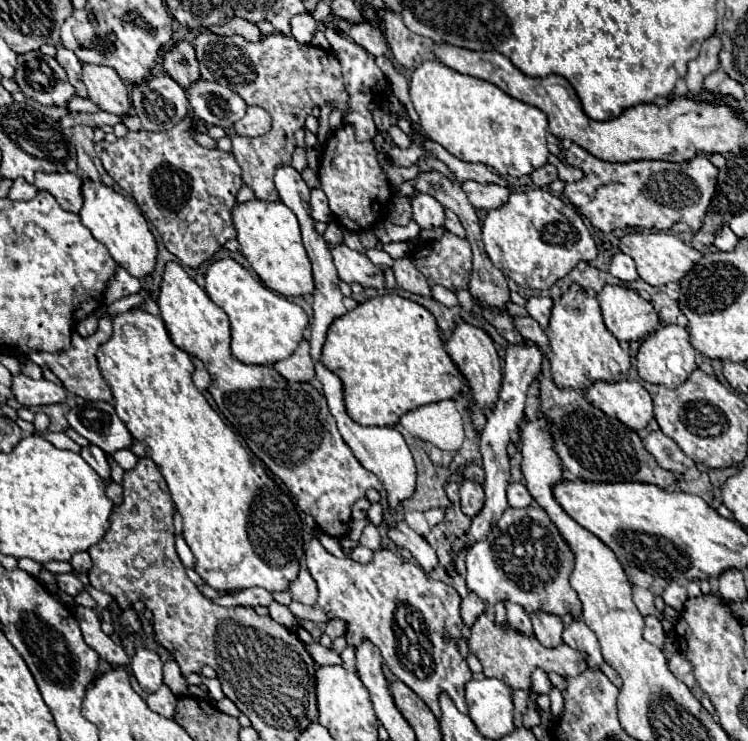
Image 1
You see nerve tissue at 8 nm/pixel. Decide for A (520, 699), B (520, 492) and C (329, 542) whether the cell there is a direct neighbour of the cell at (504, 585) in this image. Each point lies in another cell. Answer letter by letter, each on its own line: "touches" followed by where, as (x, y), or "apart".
A: apart
B: touches (520, 507)
C: apart

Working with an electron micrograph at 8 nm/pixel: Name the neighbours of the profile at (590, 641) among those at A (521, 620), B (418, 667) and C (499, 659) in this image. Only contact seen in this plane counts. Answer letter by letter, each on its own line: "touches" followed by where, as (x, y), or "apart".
A: apart
B: apart
C: touches (578, 650)

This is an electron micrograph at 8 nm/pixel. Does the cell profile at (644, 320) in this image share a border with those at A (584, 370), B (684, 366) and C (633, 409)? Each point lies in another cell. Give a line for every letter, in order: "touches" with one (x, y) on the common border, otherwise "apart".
A: touches (604, 322)
B: touches (650, 333)
C: apart

